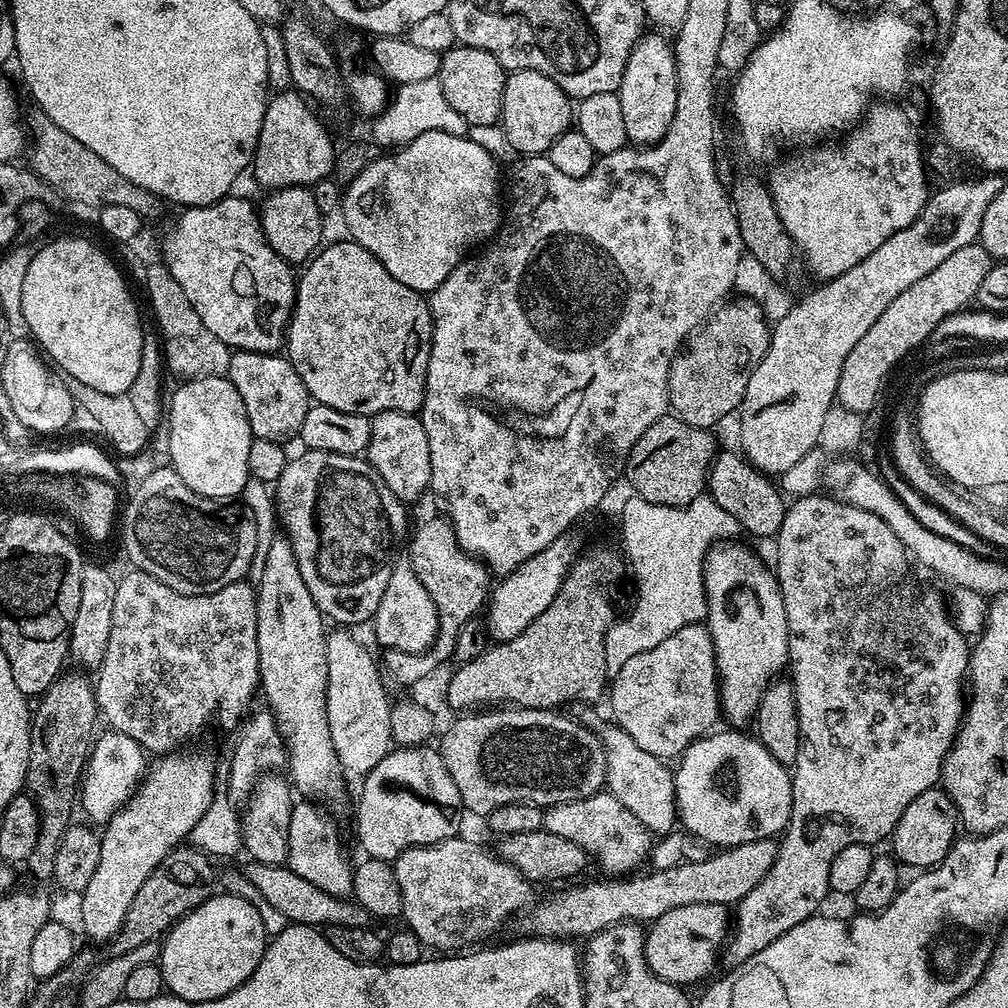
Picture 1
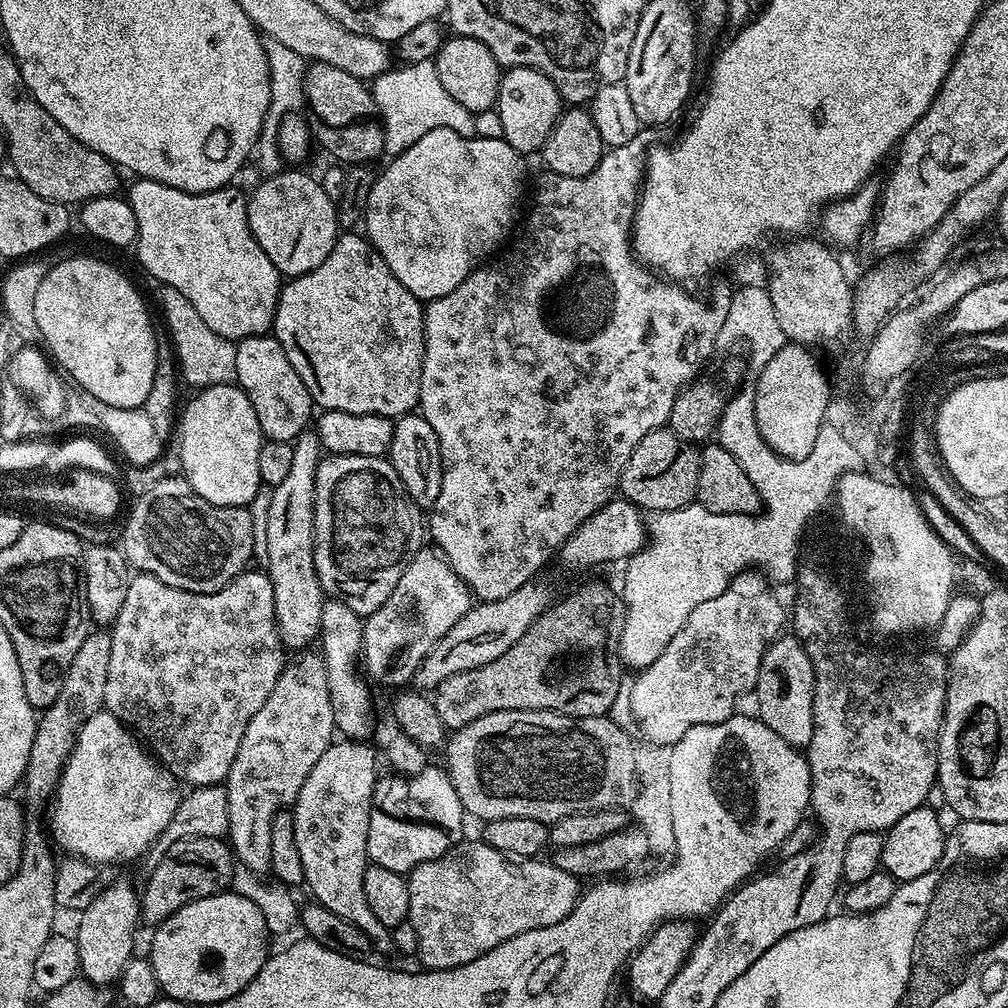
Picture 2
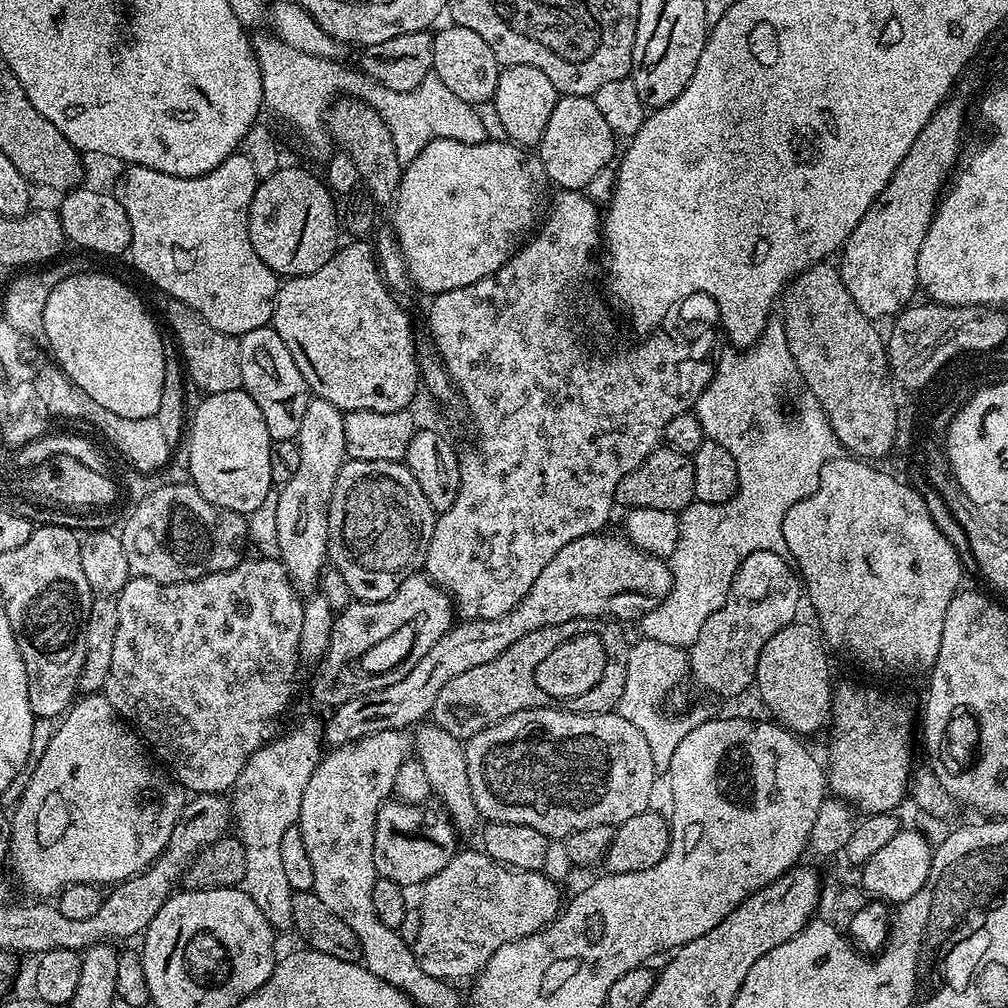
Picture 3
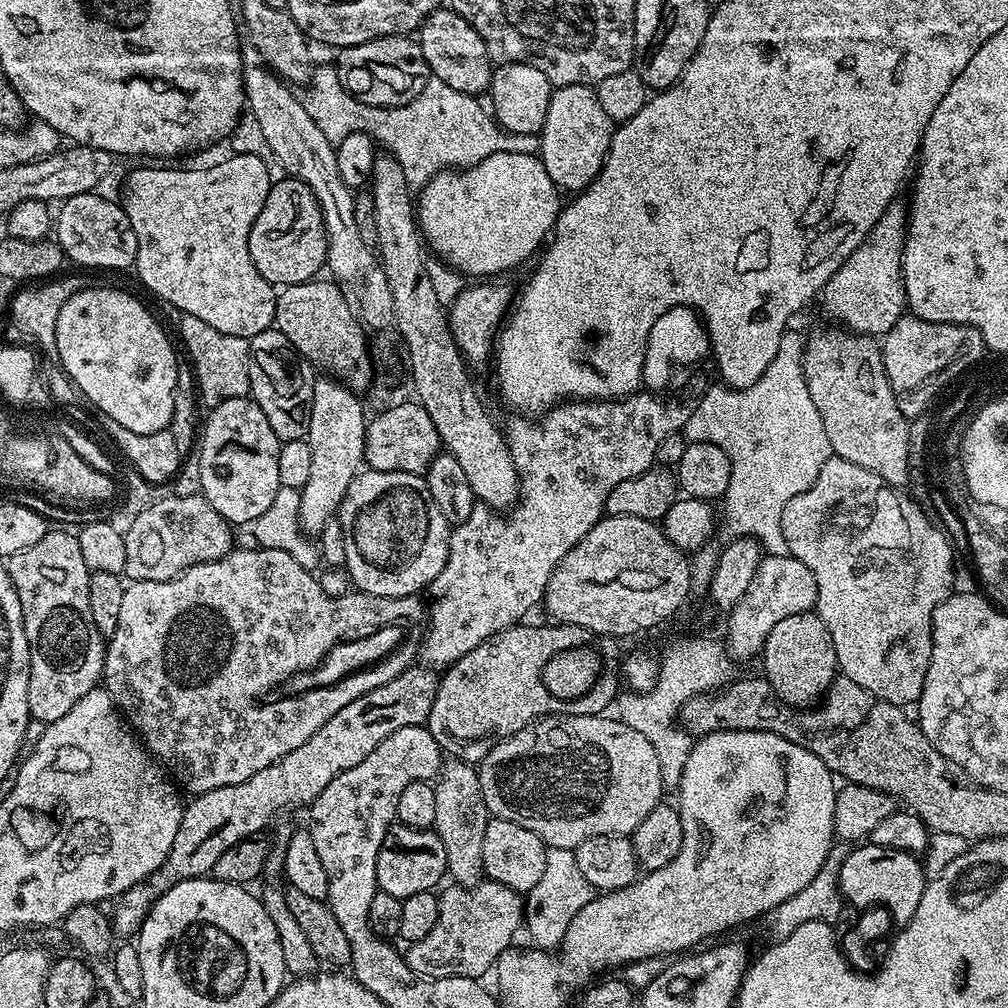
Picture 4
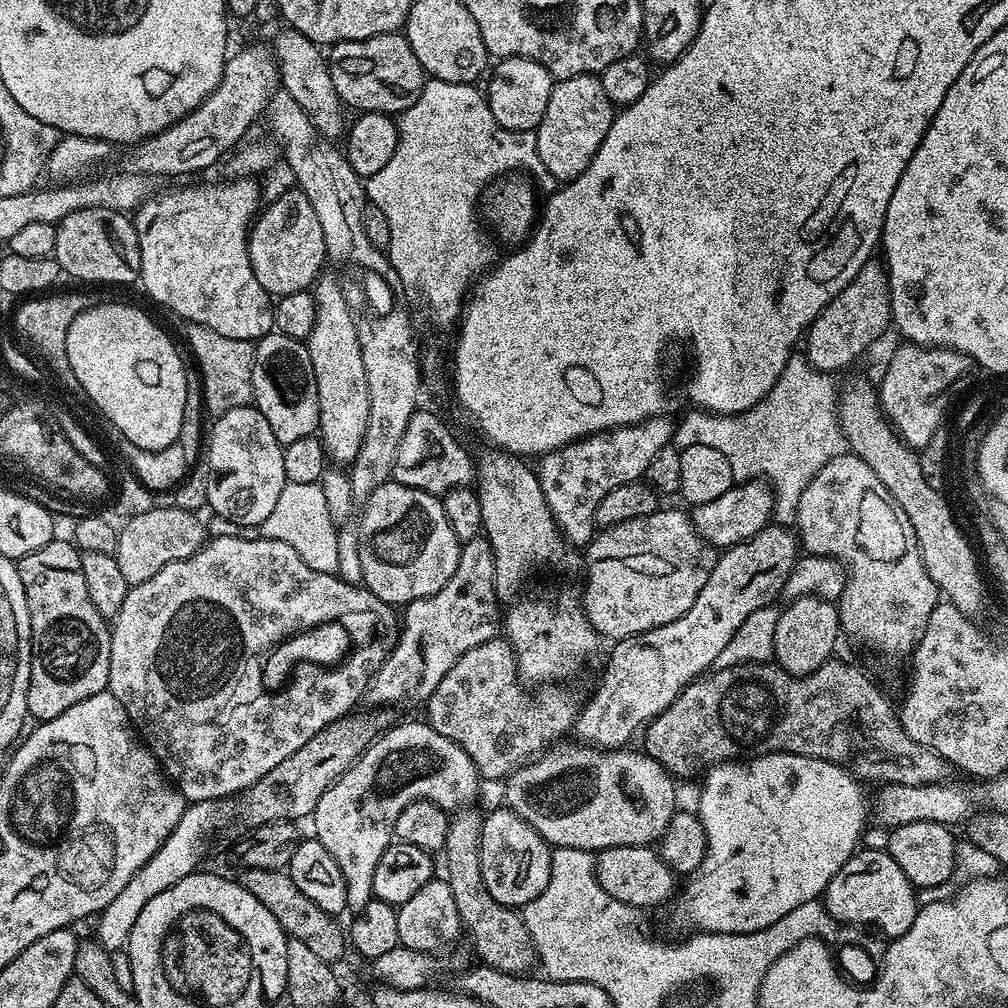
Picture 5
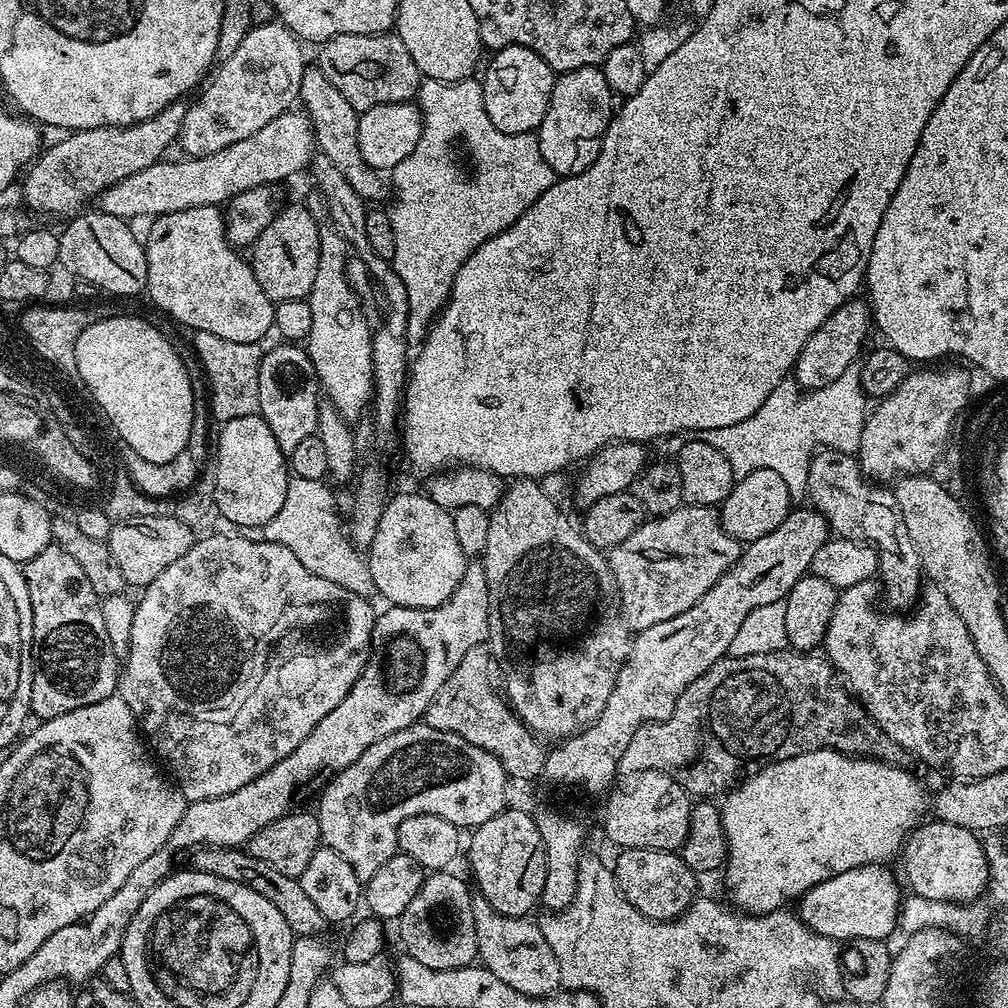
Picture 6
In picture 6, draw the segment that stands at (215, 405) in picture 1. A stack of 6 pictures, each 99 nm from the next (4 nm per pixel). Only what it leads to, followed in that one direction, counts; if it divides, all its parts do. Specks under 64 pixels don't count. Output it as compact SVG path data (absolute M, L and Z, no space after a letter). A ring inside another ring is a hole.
M259 414L247 416L246 418L234 418L223 421L220 437L214 440L214 456L216 452L216 503L215 511L221 512L232 524L237 524L237 529L252 530L248 528L263 529L274 514L278 514L278 509L282 507L282 502L286 498L286 486L290 479L290 469L286 463L286 453L274 442L274 434L270 434L270 426Z

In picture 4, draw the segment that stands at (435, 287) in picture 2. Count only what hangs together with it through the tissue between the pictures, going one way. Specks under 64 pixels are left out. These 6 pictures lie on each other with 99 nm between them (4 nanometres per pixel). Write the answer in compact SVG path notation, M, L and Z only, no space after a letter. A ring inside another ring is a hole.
M495 152L473 168L445 170L430 177L428 183L419 189L414 215L425 245L431 251L433 248L436 251L433 253L448 267L468 278L496 278L499 272L508 272L541 251L542 245L553 235L556 220L560 216L560 196L561 189L557 188L550 174L546 174L546 166L539 155L530 152Z

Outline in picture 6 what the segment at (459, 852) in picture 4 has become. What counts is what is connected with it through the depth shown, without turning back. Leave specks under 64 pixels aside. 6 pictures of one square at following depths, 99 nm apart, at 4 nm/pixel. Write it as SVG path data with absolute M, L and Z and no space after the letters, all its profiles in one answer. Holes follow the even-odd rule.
M479 892L473 893L476 952L479 963L497 975L502 982L531 997L551 996L561 989L561 970L550 944L539 925L527 917L503 915L494 911Z

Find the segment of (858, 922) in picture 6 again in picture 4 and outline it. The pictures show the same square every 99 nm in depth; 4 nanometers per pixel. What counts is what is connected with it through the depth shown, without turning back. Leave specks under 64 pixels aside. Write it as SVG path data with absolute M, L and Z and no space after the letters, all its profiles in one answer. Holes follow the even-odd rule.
M871 842L853 847L840 867L840 895L849 905L859 910L880 905L900 926L914 918L914 910L918 910L918 902L922 902L925 883L924 865L913 853L883 848Z

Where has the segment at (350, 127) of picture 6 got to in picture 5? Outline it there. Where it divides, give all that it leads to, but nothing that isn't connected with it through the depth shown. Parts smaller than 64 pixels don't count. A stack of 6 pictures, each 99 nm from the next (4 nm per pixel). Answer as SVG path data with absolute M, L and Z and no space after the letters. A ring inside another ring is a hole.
M285 31L285 36L280 36L274 43L274 59L280 69L280 81L283 91L306 112L310 122L317 130L317 134L325 141L339 141L346 132L346 120L344 124L345 105L340 103L338 90L334 90L334 81L330 79L330 70L325 53L321 45L316 44L310 38L306 38L300 32Z

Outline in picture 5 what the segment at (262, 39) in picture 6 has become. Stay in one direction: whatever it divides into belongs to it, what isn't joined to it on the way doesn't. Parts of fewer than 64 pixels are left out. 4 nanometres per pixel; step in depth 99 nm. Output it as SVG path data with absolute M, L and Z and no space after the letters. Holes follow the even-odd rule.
M252 44L242 49L237 56L236 53L229 55L224 61L224 73L216 89L177 124L135 145L122 164L123 171L155 178L188 176L191 172L210 167L219 156L227 157L241 143L239 140L251 130L252 123L265 115L265 108L278 91L280 83L280 69L271 47Z

